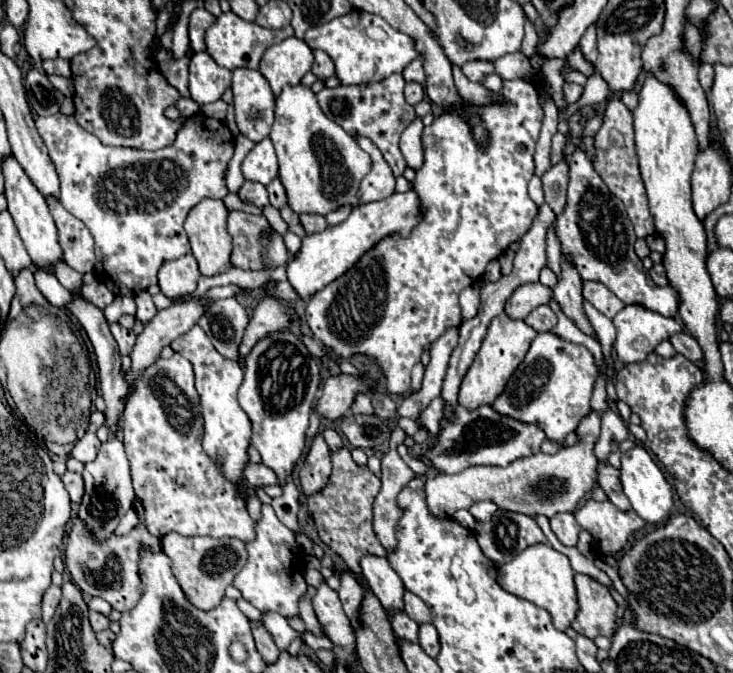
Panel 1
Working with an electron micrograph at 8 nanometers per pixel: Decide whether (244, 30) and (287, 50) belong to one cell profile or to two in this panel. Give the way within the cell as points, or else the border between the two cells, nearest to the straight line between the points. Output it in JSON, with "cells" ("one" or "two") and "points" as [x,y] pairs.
{"cells":"two","points":[[258,70],[262,55],[270,47],[272,47],[272,45],[276,45],[276,43],[281,43],[282,41],[285,41],[286,39],[295,36]]}

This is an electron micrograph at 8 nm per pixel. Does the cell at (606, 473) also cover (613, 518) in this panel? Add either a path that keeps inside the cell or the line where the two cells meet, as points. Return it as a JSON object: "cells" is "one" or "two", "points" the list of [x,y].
{"cells":"two","points":[[608,500],[610,500],[618,509],[620,509],[620,511],[629,511],[631,508]]}

